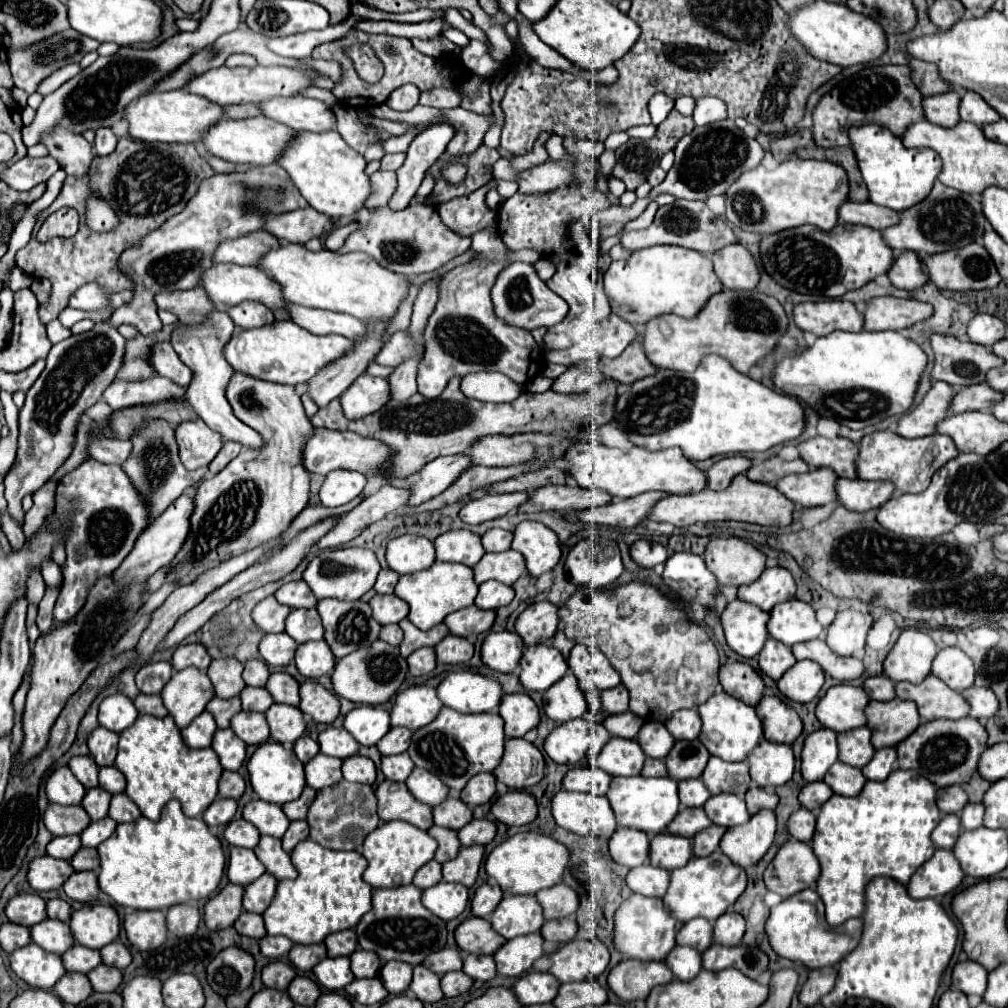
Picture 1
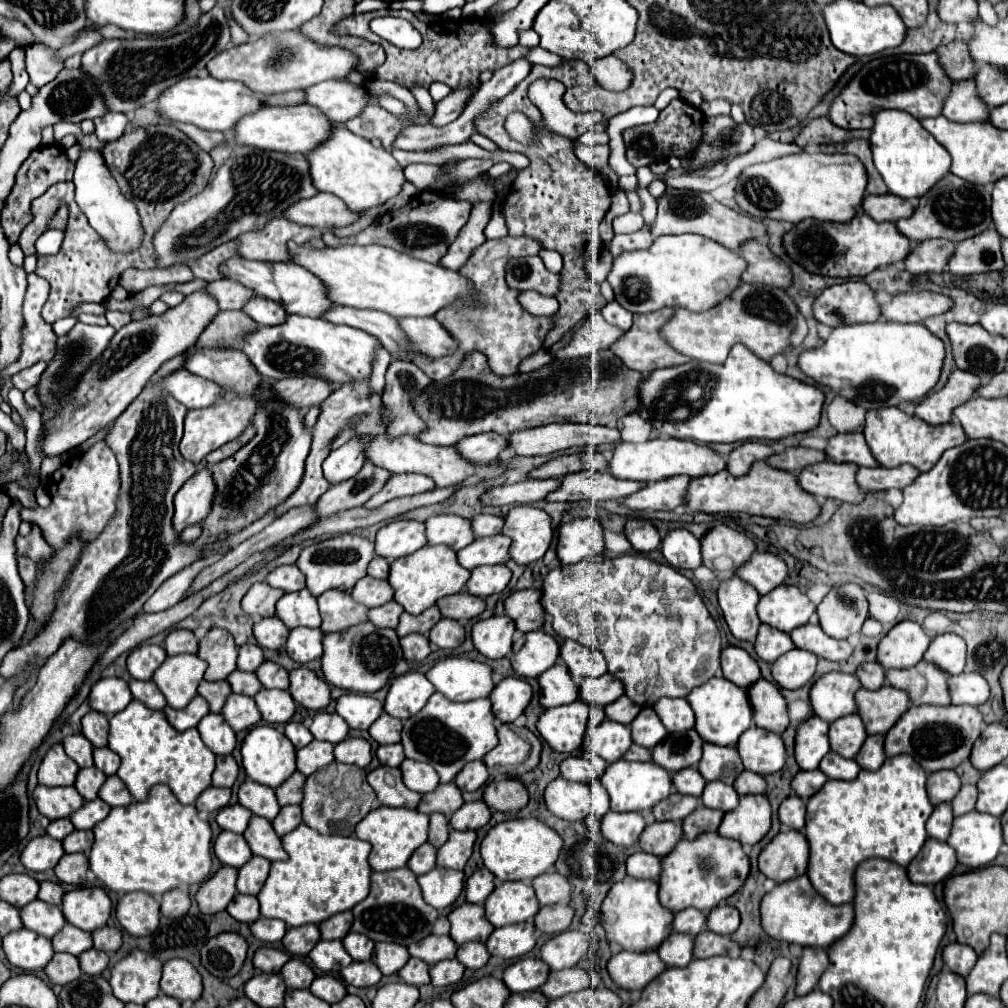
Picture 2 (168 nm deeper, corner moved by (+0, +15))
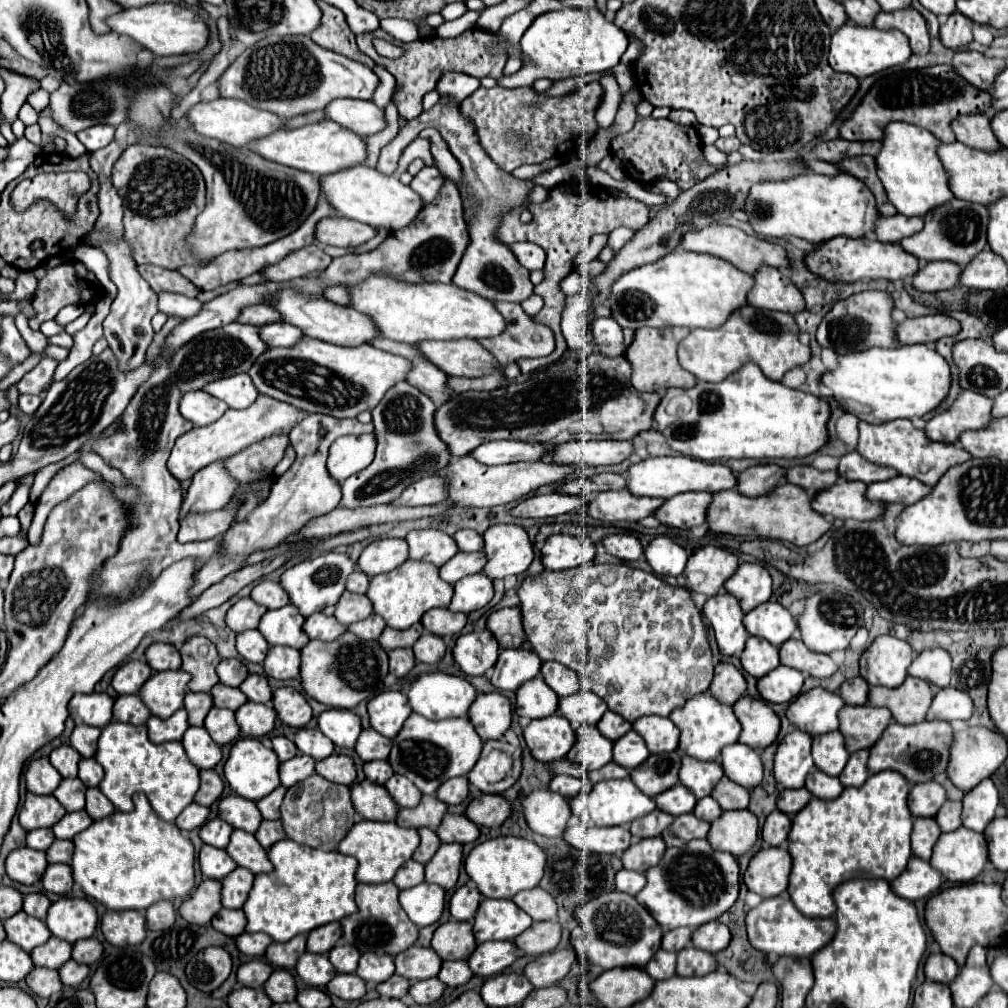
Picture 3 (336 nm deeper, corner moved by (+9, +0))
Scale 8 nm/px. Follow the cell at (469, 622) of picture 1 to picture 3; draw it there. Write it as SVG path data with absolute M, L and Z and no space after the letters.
M432 609L422 617L422 625L428 633L446 637L460 633L466 625L468 617L464 613L452 613L450 609Z

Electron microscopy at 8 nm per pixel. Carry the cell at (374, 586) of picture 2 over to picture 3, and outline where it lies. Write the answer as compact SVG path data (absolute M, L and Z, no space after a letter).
M344 591L340 601L336 603L334 617L338 617L338 621L342 625L352 625L356 621L362 621L362 619L370 617L372 613L374 613L374 609L372 609L372 603L366 595Z

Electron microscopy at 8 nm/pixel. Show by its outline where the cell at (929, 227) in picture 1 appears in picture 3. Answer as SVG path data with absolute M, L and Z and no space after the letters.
M952 199L954 205L946 207L936 207L924 215L924 229L918 231L912 237L904 237L900 241L900 247L918 257L920 261L954 261L958 265L966 265L978 251L986 247L986 223L988 223L988 209L978 203L968 203L960 199Z

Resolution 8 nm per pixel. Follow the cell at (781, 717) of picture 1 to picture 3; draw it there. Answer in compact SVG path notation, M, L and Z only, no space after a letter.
M744 695L734 703L734 713L742 723L740 741L756 751L764 751L772 745L780 731L778 715L760 699Z

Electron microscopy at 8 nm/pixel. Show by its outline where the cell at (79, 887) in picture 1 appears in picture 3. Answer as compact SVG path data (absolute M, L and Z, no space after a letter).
M48 865L46 873L42 875L42 885L50 893L66 895L74 887L72 879L72 867L70 865Z

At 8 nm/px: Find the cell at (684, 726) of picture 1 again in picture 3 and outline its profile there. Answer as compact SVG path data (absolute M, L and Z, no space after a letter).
M642 717L632 723L634 731L646 739L646 745L652 753L668 753L678 747L680 729L668 717Z

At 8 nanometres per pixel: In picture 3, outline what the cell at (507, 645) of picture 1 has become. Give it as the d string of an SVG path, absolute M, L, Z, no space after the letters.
M486 631L460 635L454 647L454 661L466 675L484 675L498 659L498 641Z

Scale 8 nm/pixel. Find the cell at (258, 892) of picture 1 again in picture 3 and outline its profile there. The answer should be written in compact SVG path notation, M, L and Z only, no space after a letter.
M238 867L228 877L222 879L222 905L226 909L242 909L252 889L254 875L248 869Z

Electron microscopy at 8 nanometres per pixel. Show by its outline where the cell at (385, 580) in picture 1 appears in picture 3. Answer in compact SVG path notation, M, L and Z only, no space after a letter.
M354 571L346 583L346 589L352 593L366 593L368 585L370 585L370 577L362 571Z

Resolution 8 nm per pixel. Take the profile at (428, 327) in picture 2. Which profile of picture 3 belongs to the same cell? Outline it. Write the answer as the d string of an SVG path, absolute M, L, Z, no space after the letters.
M450 339L450 341L420 341L416 347L422 355L440 367L446 375L460 377L482 377L498 369L498 363L480 343L472 339Z

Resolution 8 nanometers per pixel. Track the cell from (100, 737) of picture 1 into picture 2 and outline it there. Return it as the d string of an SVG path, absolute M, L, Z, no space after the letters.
M91 710L89 714L83 716L83 736L93 744L93 746L107 746L107 732L109 732L109 720L107 716Z

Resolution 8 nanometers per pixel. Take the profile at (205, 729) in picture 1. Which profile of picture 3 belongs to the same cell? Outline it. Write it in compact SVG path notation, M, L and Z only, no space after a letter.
M184 709L174 713L170 719L150 717L148 719L148 735L154 743L166 743L166 741L180 741L182 735L188 729L188 715Z

